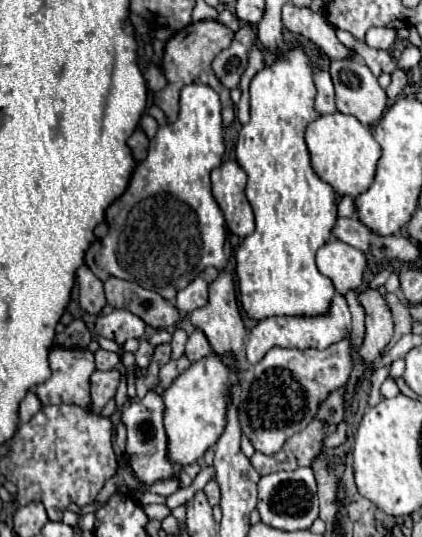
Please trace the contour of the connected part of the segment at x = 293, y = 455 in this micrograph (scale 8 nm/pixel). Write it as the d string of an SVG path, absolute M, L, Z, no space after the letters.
M315 419L309 423L305 431L293 435L277 455L267 457L263 453L255 453L251 457L251 463L259 475L269 475L275 471L295 471L299 467L311 467L323 449L323 441L335 431L337 431L337 425Z

